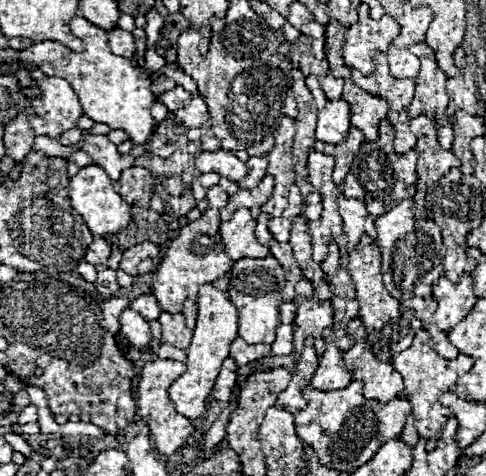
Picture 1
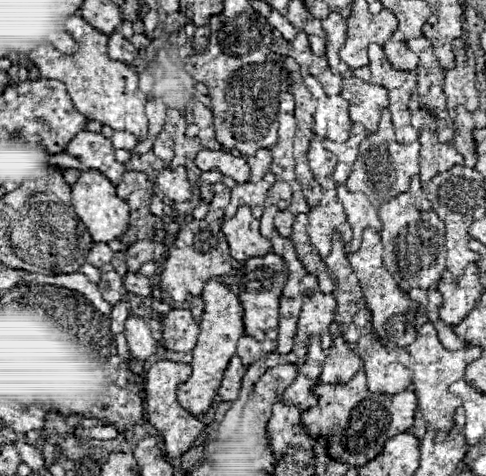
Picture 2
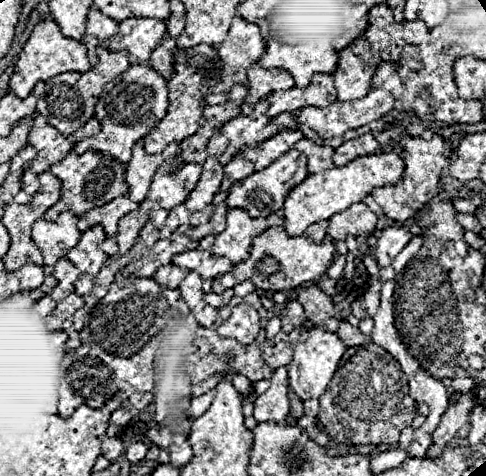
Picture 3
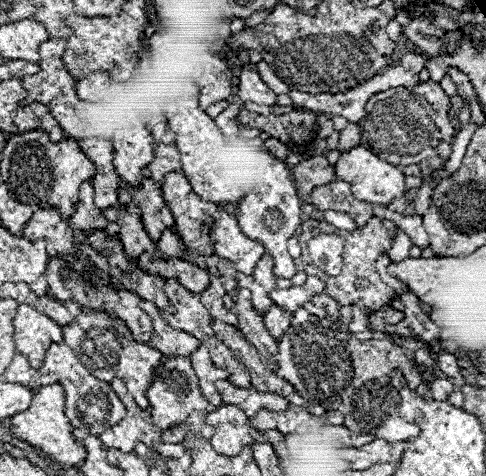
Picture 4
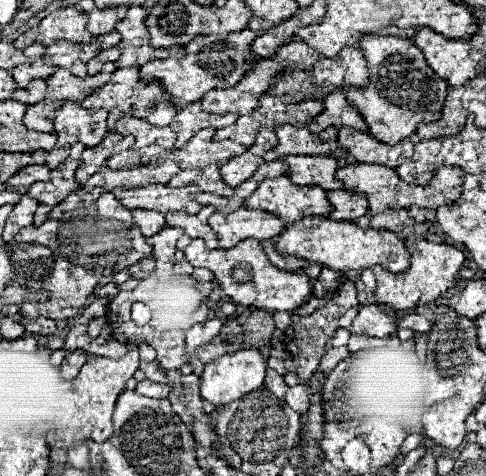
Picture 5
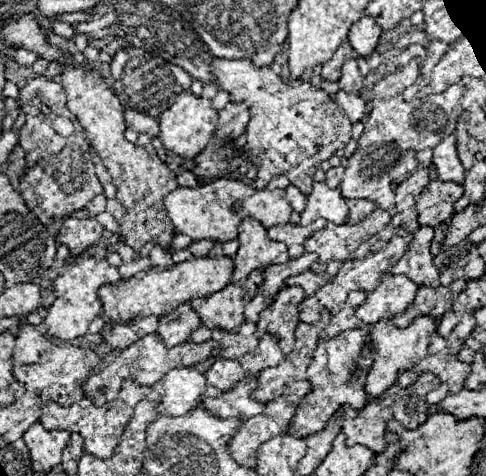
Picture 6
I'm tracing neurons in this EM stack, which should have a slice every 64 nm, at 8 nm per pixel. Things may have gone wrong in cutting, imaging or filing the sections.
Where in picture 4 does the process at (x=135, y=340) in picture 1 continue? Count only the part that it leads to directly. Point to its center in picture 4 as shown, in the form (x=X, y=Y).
(x=252, y=87)

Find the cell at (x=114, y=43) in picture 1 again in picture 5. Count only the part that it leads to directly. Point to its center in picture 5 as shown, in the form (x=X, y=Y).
(x=70, y=368)

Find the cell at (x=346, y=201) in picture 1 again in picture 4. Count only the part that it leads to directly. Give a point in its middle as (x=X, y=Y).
(x=171, y=340)

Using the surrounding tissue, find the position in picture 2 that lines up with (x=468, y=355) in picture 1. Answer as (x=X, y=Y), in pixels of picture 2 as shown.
(x=471, y=350)

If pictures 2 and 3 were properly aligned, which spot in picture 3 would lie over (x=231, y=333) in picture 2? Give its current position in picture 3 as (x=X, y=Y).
(x=322, y=184)

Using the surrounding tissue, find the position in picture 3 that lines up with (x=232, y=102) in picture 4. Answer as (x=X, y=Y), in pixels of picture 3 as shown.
(x=378, y=217)

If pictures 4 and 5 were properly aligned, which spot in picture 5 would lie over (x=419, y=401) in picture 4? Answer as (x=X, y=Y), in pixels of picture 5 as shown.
(x=13, y=304)

